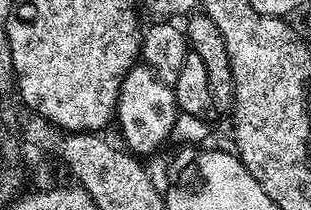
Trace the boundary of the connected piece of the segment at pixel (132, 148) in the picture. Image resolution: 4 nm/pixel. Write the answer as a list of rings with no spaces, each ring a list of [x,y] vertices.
[[[135,64],[121,80],[119,99],[115,105],[115,118],[123,133],[122,145],[135,156],[151,154],[171,134],[175,126],[175,92],[172,86],[157,80],[157,76],[147,66]]]

